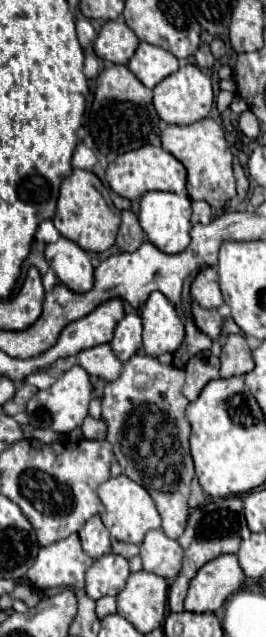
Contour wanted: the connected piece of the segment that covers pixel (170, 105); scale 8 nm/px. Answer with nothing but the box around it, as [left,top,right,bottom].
[153,65,213,125]

